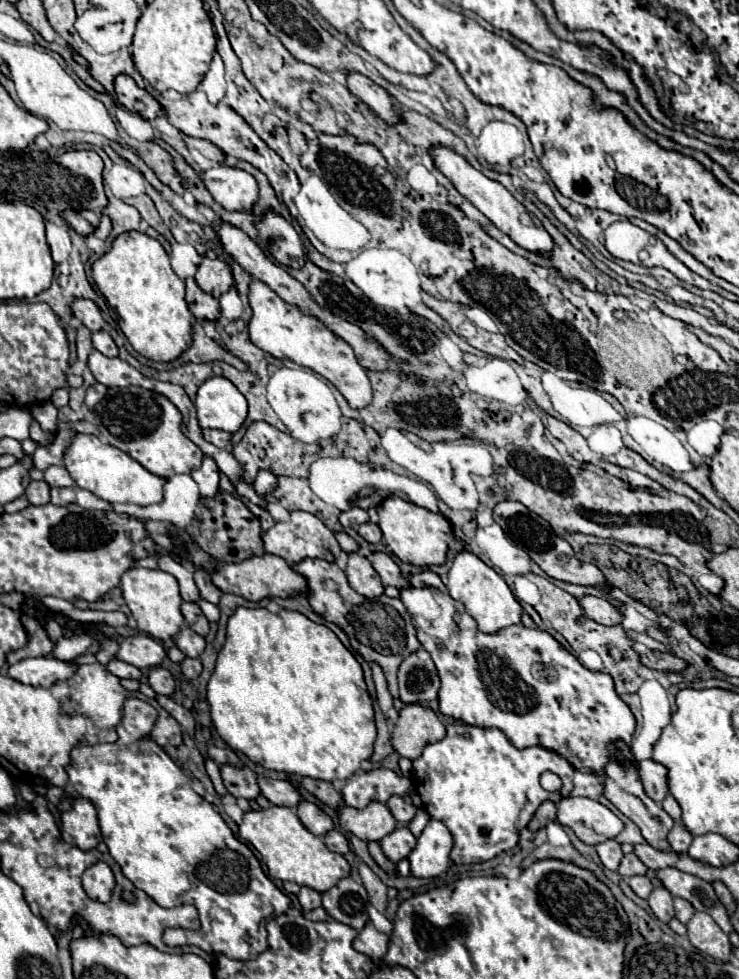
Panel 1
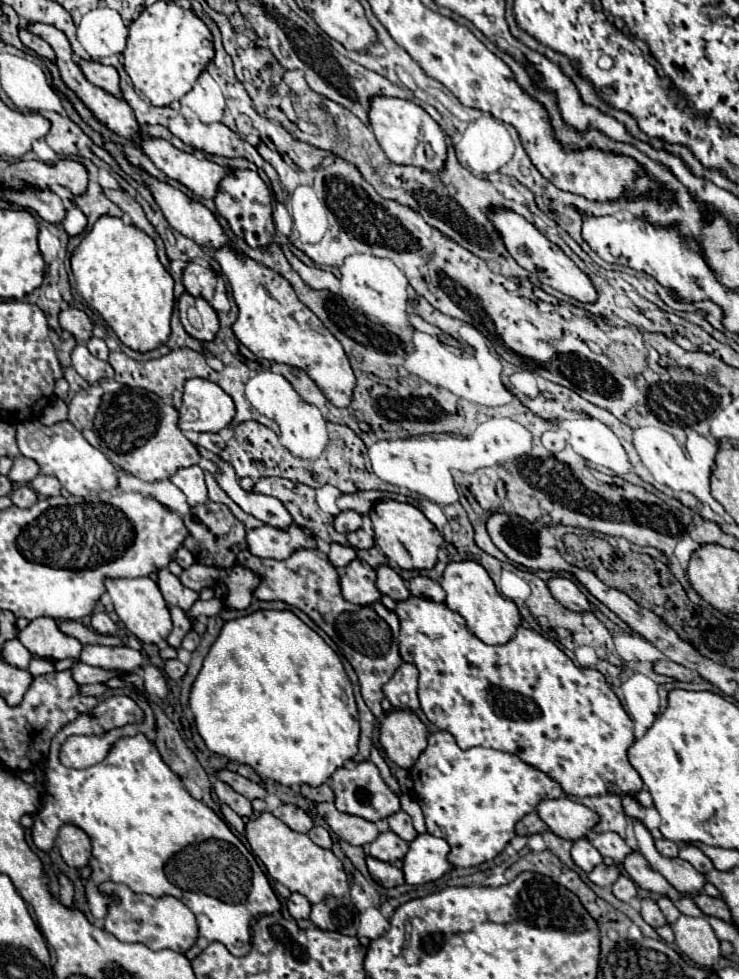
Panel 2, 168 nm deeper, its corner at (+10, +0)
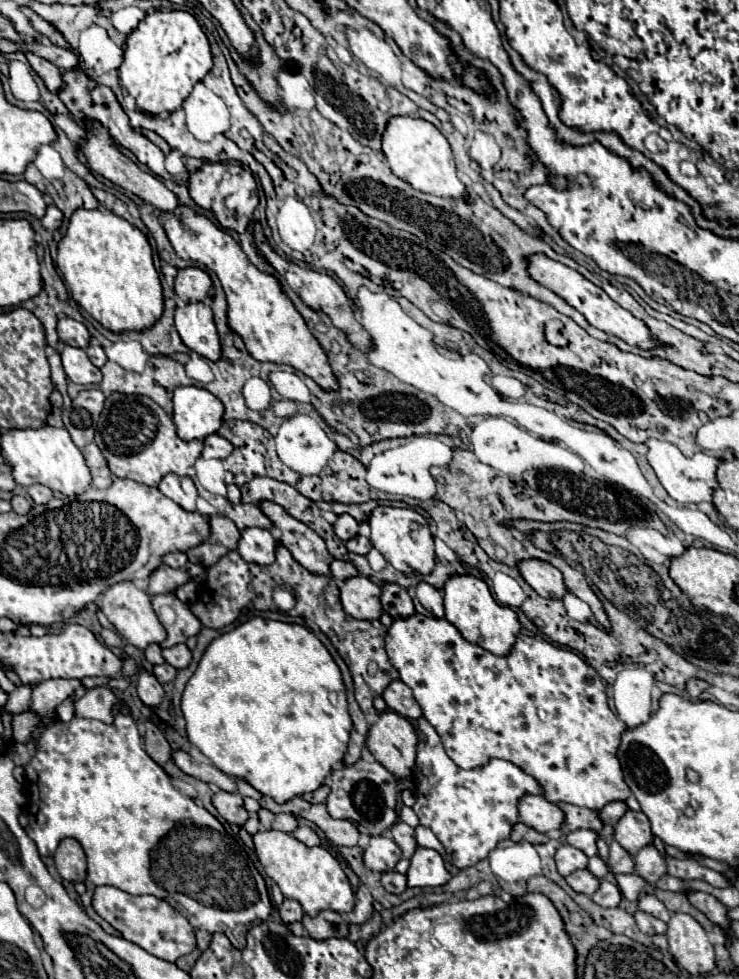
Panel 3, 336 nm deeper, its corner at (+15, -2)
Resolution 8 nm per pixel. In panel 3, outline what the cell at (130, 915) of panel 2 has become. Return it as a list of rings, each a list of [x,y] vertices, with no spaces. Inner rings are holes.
[[[103,885],[95,888],[92,906],[100,917],[121,932],[125,940],[141,946],[157,958],[175,962],[179,956],[195,950],[193,926],[171,904],[157,896],[131,896],[113,886]]]

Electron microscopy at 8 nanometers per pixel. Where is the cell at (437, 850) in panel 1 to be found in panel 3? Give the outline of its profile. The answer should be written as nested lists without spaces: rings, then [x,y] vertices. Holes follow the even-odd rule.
[[[419,846],[411,856],[411,866],[407,870],[407,886],[443,886],[451,880],[449,870],[437,850]]]

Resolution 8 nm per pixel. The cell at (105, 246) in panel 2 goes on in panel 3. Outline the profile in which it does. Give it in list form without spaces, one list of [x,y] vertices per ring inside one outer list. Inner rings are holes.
[[[77,210],[59,244],[57,266],[73,300],[103,328],[129,332],[129,328],[149,328],[163,312],[161,280],[151,254],[147,236],[127,220],[101,210]]]

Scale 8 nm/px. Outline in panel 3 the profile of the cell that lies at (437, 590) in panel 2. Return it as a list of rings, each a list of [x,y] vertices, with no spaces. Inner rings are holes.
[[[419,582],[415,588],[415,598],[435,618],[443,618],[443,598],[441,598],[437,588],[433,588],[427,582]]]

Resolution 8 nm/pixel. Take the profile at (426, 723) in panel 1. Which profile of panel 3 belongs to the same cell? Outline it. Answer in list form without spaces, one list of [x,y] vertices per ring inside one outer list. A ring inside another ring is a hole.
[[[393,710],[381,712],[379,720],[369,728],[367,748],[393,776],[409,778],[413,774],[417,732],[401,714]]]

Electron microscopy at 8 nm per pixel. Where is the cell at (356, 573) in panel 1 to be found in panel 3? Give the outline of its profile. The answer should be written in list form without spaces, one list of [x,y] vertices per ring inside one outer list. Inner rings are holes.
[[[353,576],[347,580],[337,582],[341,590],[341,604],[343,610],[361,620],[373,620],[381,616],[381,590],[365,576]]]

